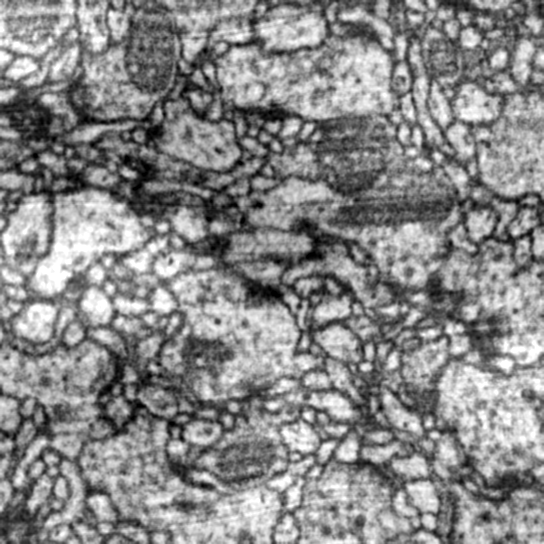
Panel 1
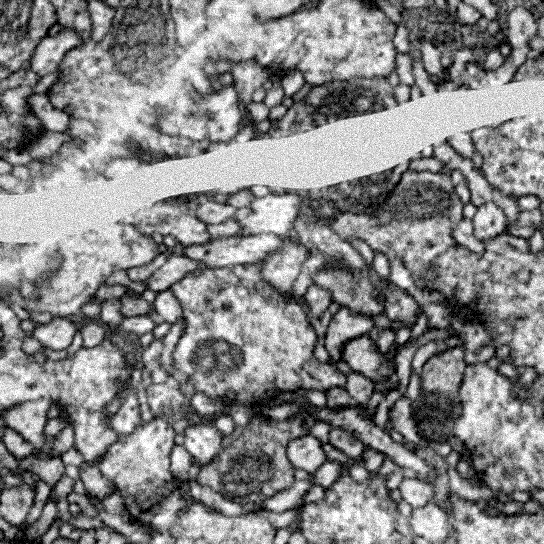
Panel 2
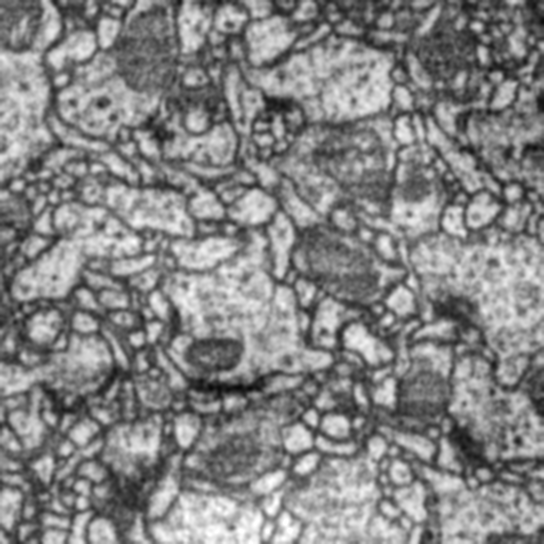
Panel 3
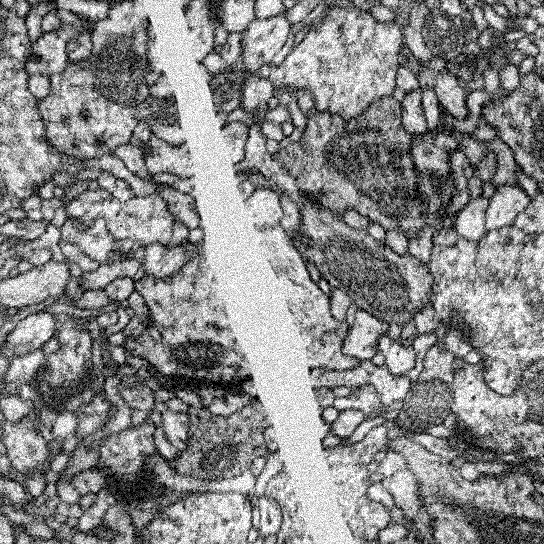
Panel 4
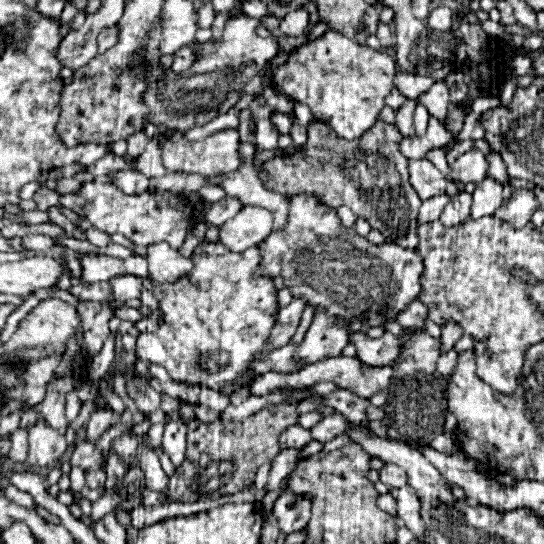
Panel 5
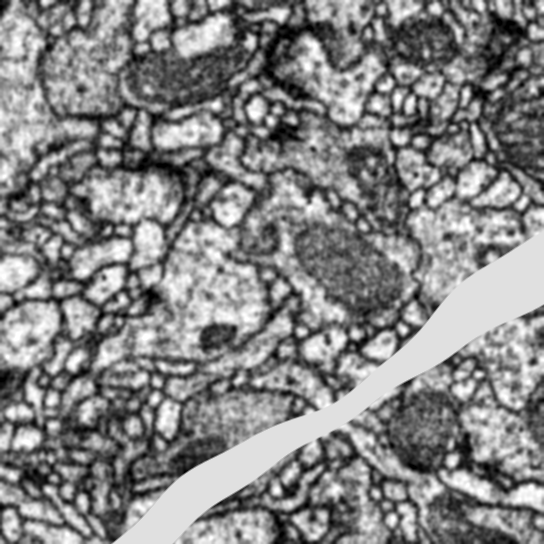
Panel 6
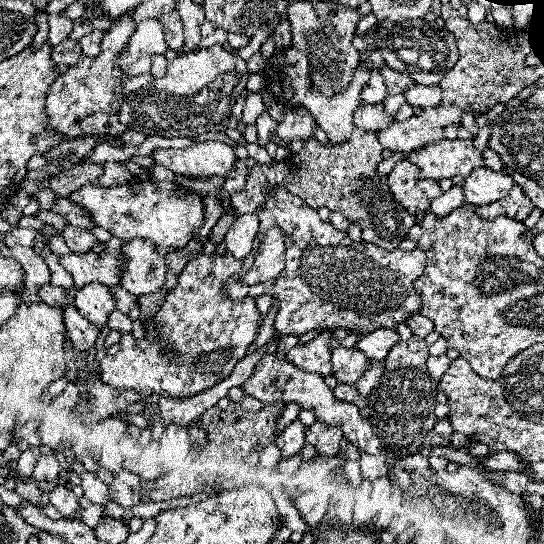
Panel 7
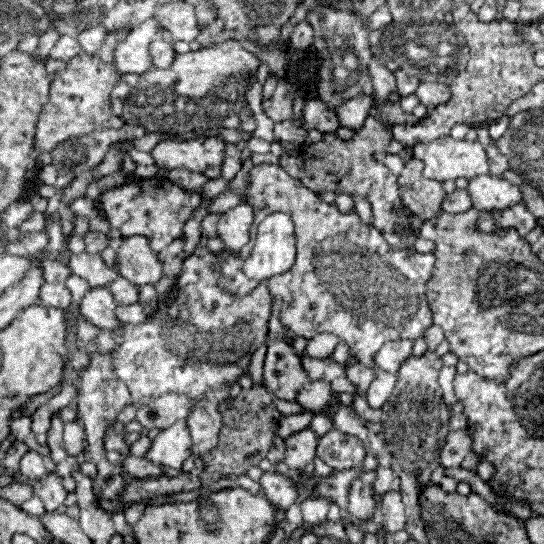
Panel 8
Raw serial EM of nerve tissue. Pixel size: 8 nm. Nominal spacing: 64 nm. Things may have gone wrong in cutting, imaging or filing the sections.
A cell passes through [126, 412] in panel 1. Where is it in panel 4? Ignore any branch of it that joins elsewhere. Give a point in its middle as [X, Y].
[87, 425]

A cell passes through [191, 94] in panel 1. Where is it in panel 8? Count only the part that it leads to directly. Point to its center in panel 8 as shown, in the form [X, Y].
[161, 52]

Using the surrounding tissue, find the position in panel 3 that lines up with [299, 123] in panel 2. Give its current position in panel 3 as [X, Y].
[299, 157]

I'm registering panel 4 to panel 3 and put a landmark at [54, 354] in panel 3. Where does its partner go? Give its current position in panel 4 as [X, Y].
[43, 355]

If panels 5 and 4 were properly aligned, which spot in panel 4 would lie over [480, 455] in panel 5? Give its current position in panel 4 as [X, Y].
[476, 439]

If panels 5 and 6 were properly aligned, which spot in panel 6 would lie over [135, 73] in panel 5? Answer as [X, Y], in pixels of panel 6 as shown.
[119, 51]

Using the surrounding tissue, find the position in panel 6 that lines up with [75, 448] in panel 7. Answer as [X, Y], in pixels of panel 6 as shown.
[50, 430]

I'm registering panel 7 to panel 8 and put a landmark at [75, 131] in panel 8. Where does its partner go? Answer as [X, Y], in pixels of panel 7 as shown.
[66, 133]

